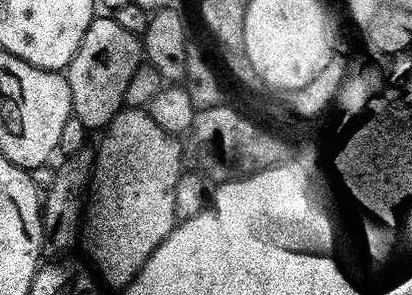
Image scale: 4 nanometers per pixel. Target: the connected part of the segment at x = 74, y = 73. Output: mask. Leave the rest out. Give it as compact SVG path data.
M93 18L86 29L74 57L66 68L66 78L72 94L72 114L86 129L107 128L114 116L125 106L124 95L141 59L142 43L116 19Z

